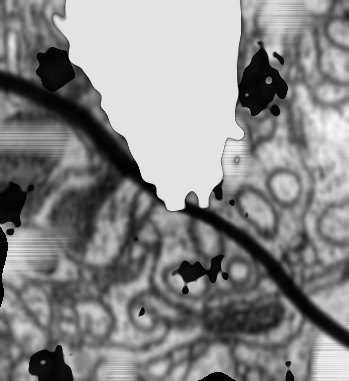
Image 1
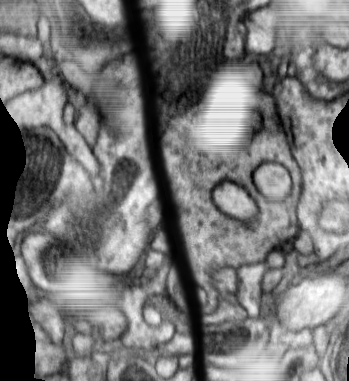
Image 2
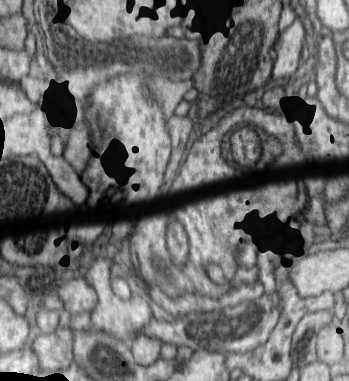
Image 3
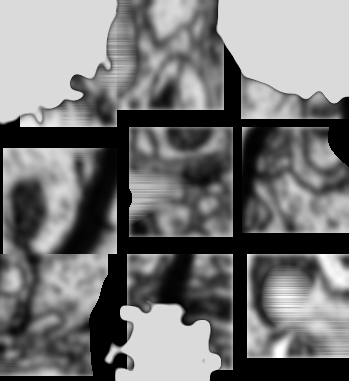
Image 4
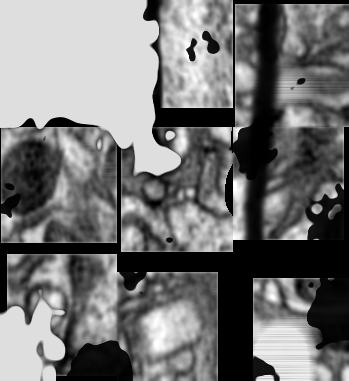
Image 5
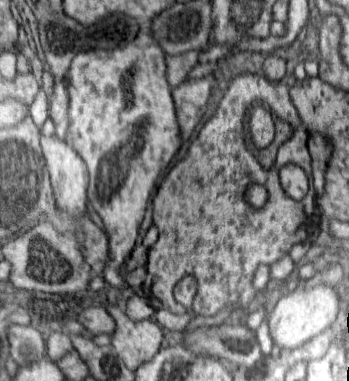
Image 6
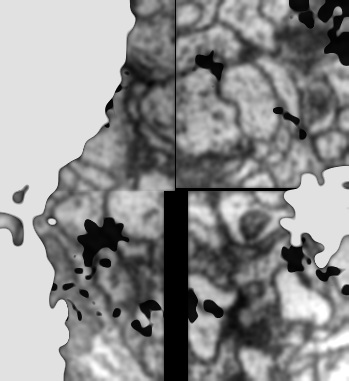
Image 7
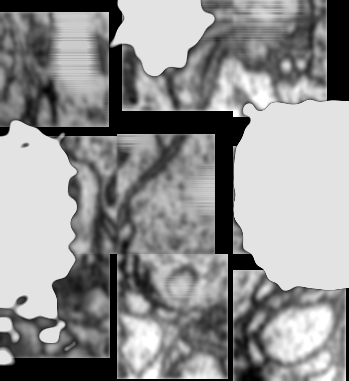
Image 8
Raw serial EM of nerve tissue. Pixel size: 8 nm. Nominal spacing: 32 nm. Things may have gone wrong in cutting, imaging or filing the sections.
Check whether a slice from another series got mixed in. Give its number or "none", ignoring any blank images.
7

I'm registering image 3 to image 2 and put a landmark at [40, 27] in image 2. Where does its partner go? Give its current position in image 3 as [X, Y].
[27, 43]

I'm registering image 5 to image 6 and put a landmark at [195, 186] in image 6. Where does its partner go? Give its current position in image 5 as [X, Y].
[181, 32]

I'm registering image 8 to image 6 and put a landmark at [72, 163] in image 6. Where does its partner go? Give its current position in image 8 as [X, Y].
[84, 176]

